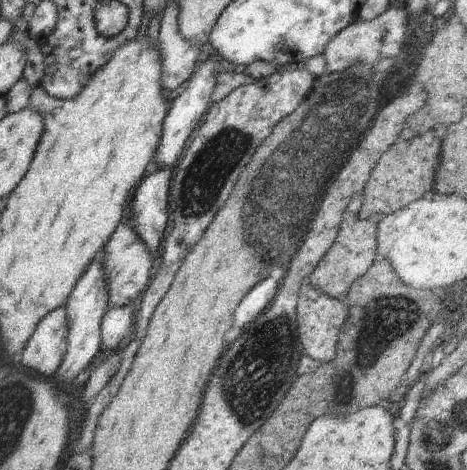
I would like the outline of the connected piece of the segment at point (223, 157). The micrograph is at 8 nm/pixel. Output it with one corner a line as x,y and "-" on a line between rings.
302,65
287,66
273,75
262,77
253,83
247,83
234,89
226,98
213,103
210,110
203,114
200,128
196,128
194,141
184,149
182,156
173,166
171,172
169,192
169,218
167,228
160,246
162,264
160,270
148,289
142,294
140,308
136,311
135,326
132,336
122,347
122,364
118,372
108,381
108,384
96,395
92,406
88,408
88,420
84,422
82,442
84,448
90,450
96,420
102,414
102,410
110,404
110,400
116,396
122,380
126,378
128,370
132,368
132,358
136,350
140,348
140,342
144,340
148,322
158,306
158,302
168,292
173,283
176,271
180,268
184,257
189,250
198,244
204,231
216,216
216,212
224,206
224,202
230,198
233,188
236,186
241,172
246,168
252,155
260,148
260,145
270,136
273,128
290,113
298,108
302,99
309,92
315,76

